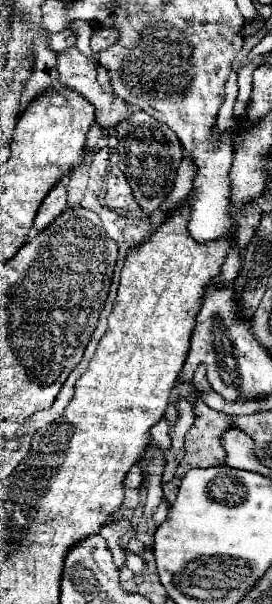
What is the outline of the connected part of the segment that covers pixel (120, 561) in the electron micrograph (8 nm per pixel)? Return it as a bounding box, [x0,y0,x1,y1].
[100,518,132,570]

